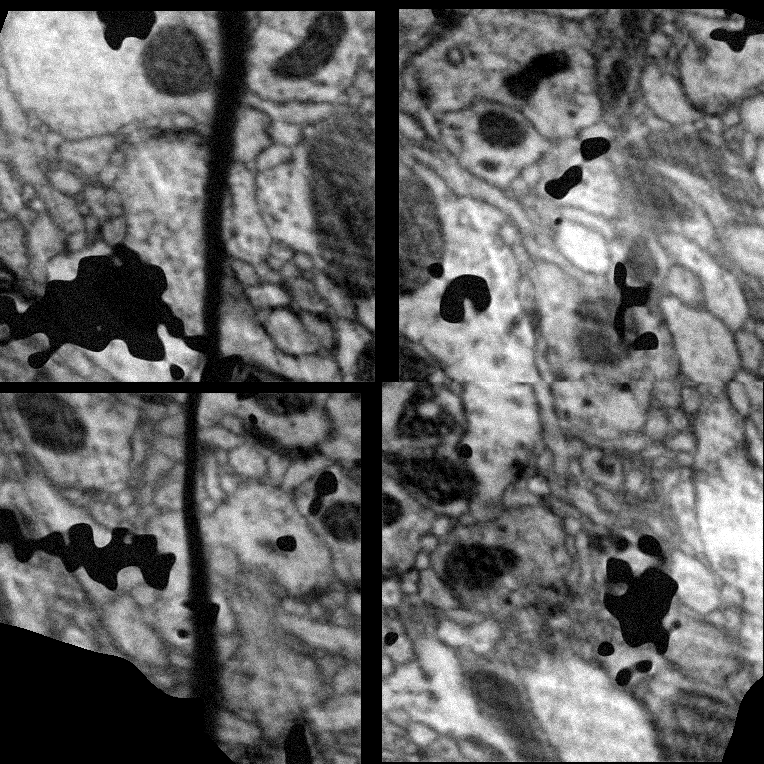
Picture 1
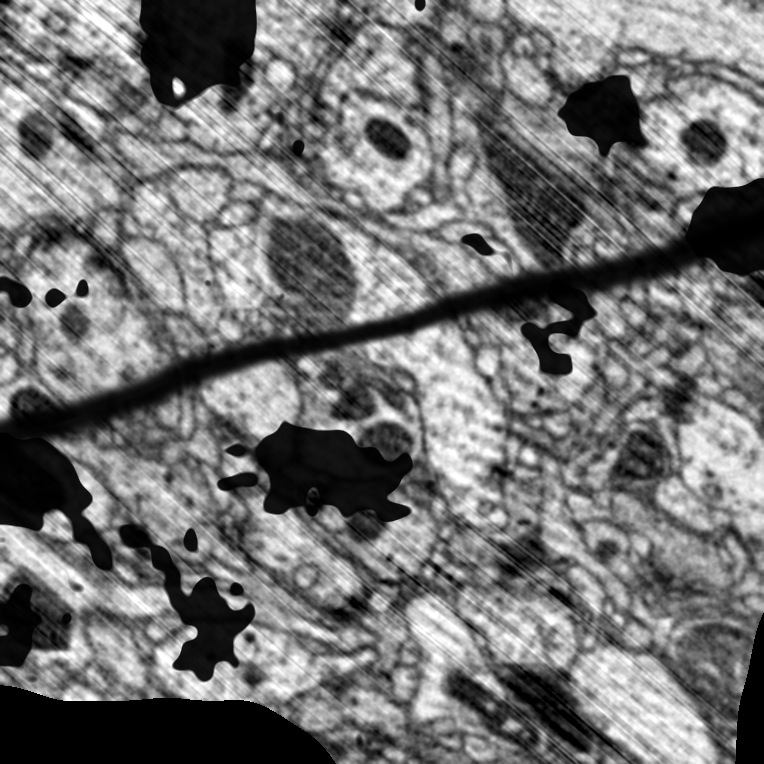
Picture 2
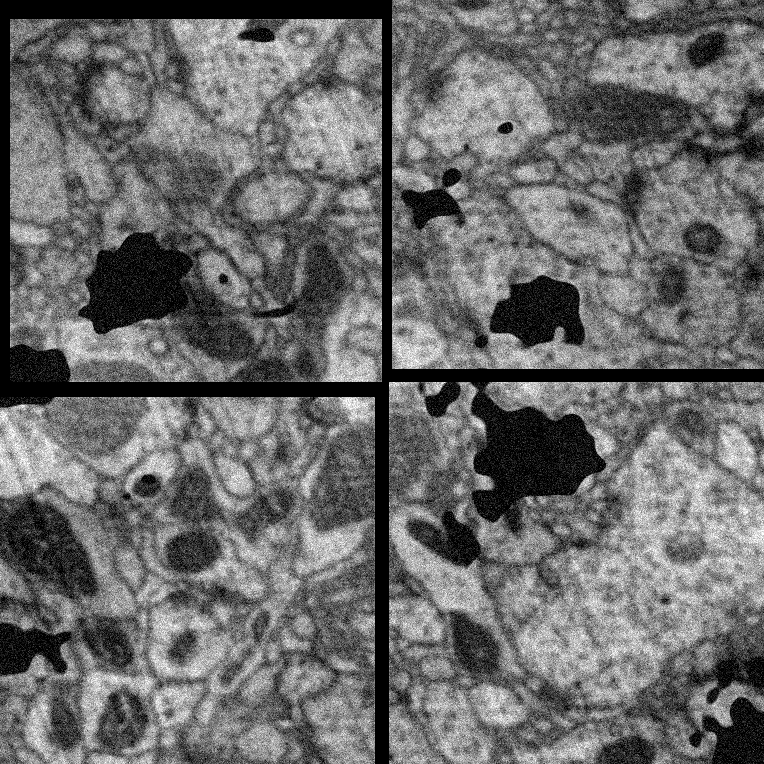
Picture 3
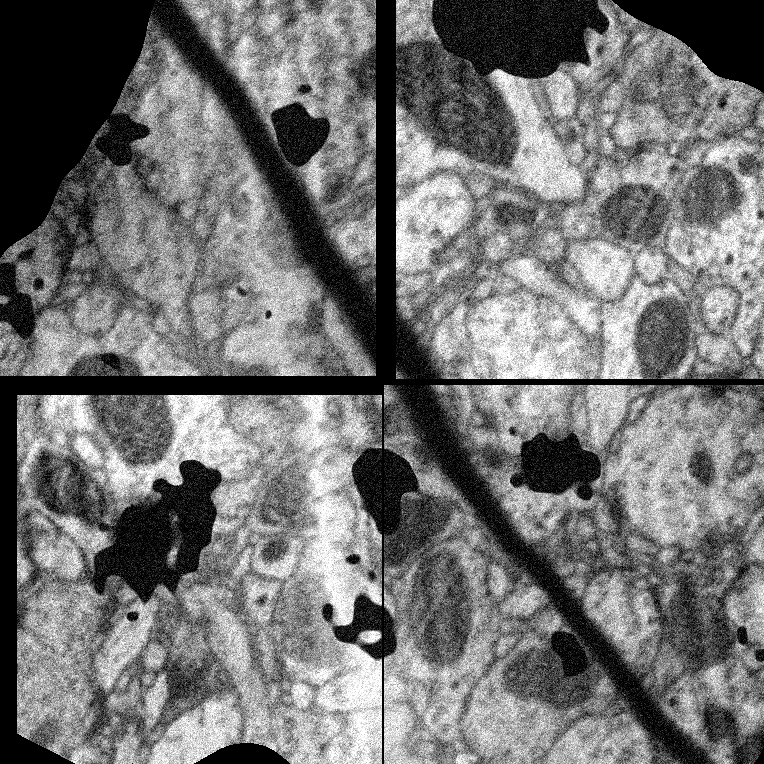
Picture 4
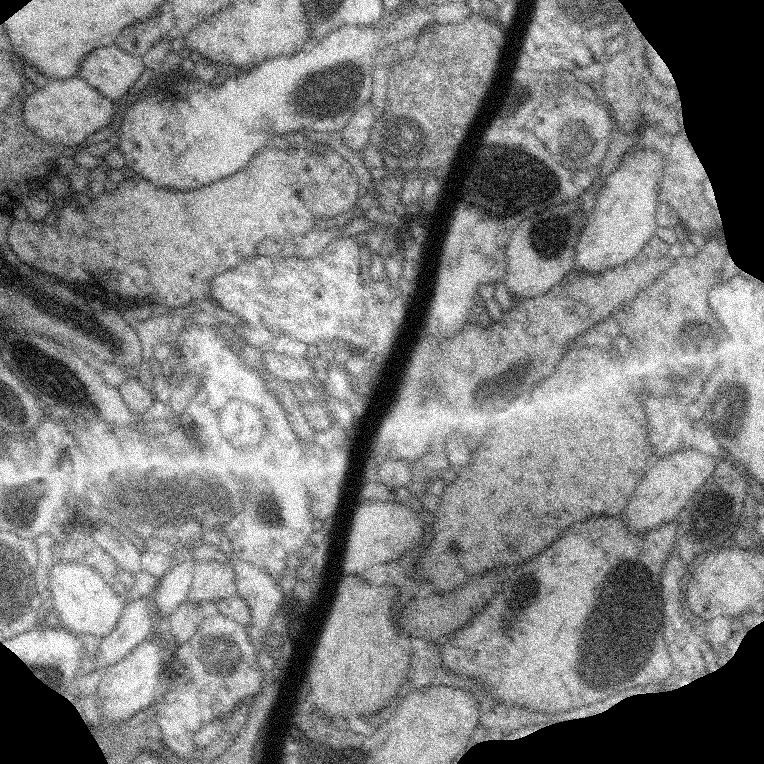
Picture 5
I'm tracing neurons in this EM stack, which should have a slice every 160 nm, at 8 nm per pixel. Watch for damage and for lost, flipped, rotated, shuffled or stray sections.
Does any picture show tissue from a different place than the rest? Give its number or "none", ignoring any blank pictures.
5

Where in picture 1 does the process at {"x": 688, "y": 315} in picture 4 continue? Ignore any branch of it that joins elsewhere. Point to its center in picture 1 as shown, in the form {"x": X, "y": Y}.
{"x": 706, "y": 348}

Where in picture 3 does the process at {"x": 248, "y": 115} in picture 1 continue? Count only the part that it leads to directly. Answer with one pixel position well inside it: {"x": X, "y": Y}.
{"x": 274, "y": 198}

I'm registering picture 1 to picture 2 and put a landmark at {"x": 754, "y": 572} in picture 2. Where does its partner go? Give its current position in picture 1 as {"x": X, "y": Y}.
{"x": 750, "y": 646}

